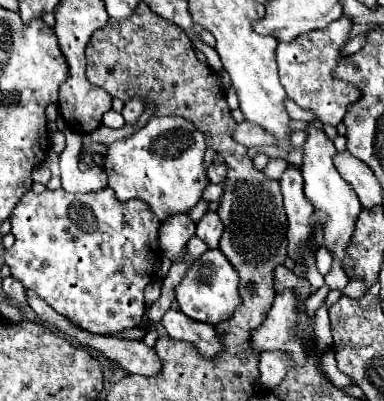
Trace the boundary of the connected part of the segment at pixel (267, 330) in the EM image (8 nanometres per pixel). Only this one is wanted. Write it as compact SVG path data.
M278 292L274 296L272 308L264 322L252 330L250 344L256 354L268 350L284 350L292 354L296 367L301 367L306 362L304 348L300 340L296 340L296 292Z

